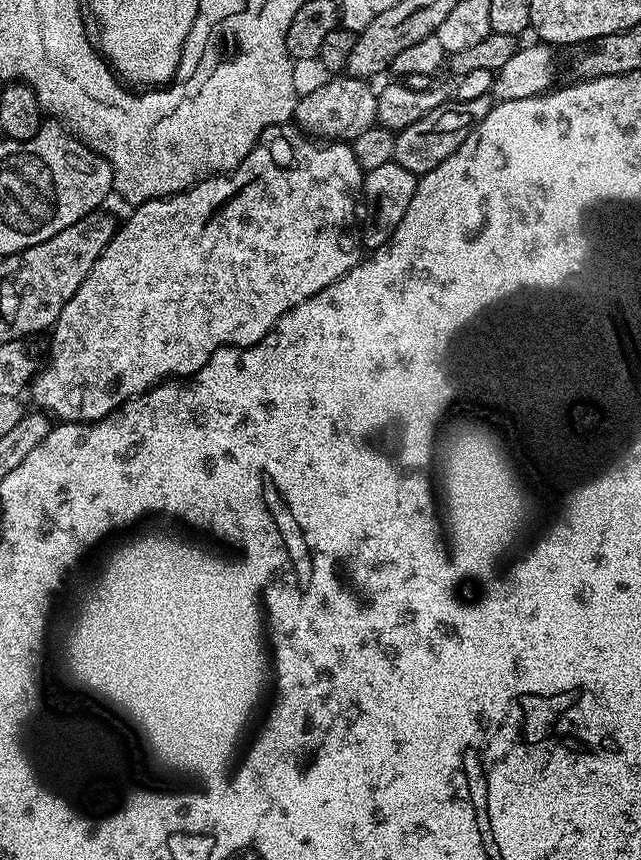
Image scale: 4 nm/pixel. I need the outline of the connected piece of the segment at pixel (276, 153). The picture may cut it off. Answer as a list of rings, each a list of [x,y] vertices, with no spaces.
[[[284,126],[273,131],[263,142],[257,143],[251,154],[232,171],[202,179],[185,192],[175,192],[160,200],[148,200],[145,204],[135,205],[131,209],[132,217],[117,227],[114,238],[106,250],[102,250],[90,274],[86,274],[86,282],[82,282],[74,298],[62,306],[62,314],[58,314],[56,323],[52,325],[52,349],[48,352],[48,364],[46,360],[30,385],[32,400],[36,403],[33,405],[60,422],[90,424],[169,378],[192,375],[206,366],[208,359],[220,348],[248,348],[251,344],[257,344],[291,308],[306,302],[306,298],[318,294],[318,290],[330,286],[330,282],[342,278],[354,265],[360,263],[362,244],[357,236],[356,204],[358,208],[362,200],[364,174],[358,166],[358,158],[354,158],[351,143],[317,142],[305,135],[299,127]]]

